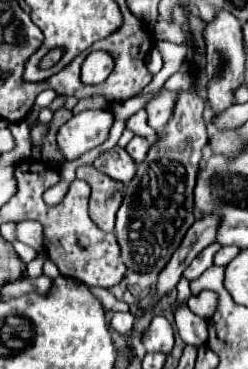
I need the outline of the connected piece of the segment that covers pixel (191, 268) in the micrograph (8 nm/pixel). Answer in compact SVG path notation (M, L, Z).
M212 243L212 245L208 245L186 269L184 269L184 273L182 273L182 277L184 279L188 279L188 281L194 281L194 279L198 279L208 267L212 267L212 257L214 257L214 253L220 249L220 245L218 243Z

